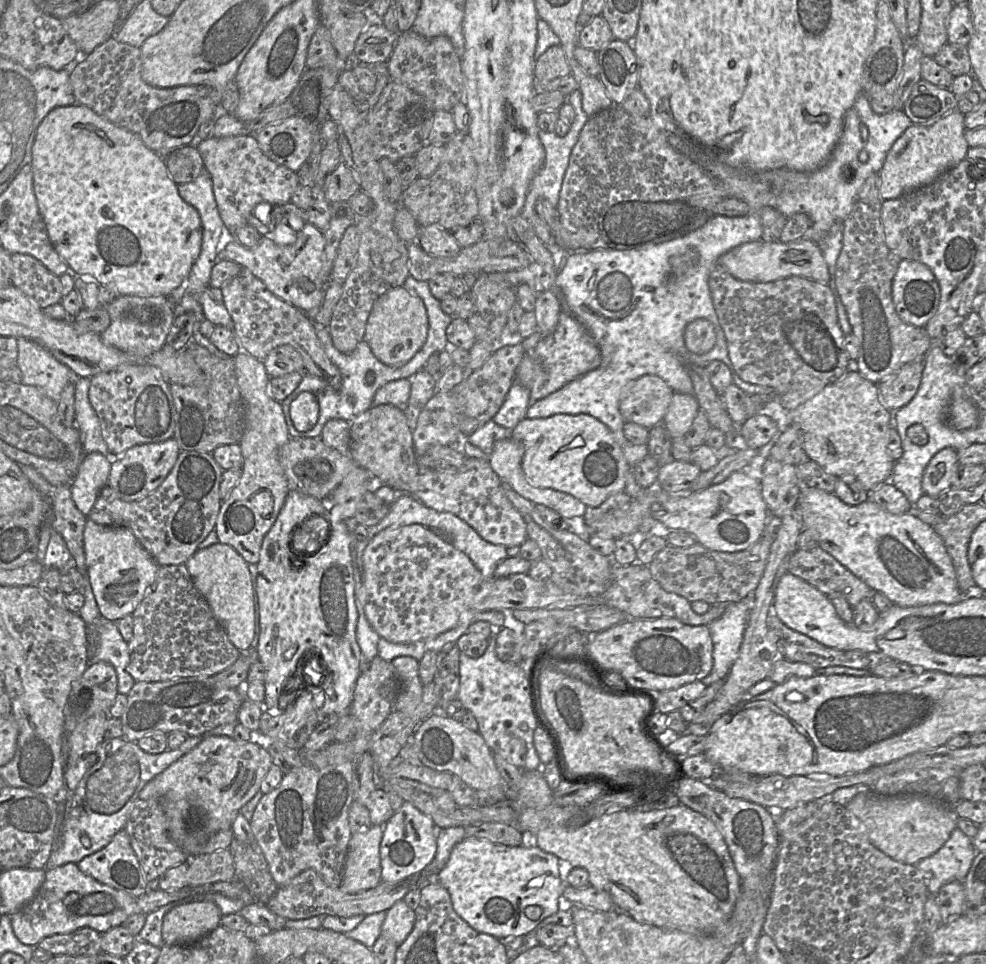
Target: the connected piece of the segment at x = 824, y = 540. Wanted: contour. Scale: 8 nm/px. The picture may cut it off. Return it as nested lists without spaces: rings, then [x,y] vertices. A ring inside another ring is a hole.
[[[801,486],[795,508],[802,516],[803,529],[812,531],[818,546],[833,556],[857,578],[876,592],[882,593],[893,604],[902,608],[920,607],[938,603],[952,605],[960,602],[964,595],[957,586],[956,574],[941,537],[928,525],[911,513],[894,515],[872,500],[850,506],[834,493]]]

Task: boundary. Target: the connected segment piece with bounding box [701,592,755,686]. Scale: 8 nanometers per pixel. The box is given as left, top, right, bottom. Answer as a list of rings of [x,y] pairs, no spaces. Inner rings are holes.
[[[752,592],[738,602],[728,603],[723,614],[707,625],[713,644],[713,667],[701,680],[706,686],[724,679],[738,658],[754,602]]]

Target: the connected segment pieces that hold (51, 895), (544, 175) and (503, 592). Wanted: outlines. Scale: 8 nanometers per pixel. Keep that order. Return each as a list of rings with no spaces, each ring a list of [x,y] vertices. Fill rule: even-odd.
[[[67,863],[45,873],[45,880],[32,900],[11,914],[14,935],[28,946],[35,947],[44,938],[67,934],[81,928],[105,933],[122,925],[136,912],[137,898],[84,874],[75,863]]]
[[[575,90],[567,97],[567,103],[574,108],[575,119],[570,126],[569,132],[565,136],[560,137],[556,135],[555,132],[544,132],[539,130],[539,139],[545,149],[546,156],[542,168],[536,173],[530,182],[524,207],[520,214],[527,220],[531,219],[532,216],[536,214],[535,203],[538,198],[547,199],[553,207],[557,208],[559,195],[562,188],[563,179],[569,165],[571,152],[578,141],[582,128],[590,118],[582,108],[582,95],[579,90]]]
[[[410,524],[389,527],[376,534],[363,554],[365,615],[380,636],[393,643],[408,644],[436,637],[453,629],[465,611],[501,610],[510,614],[516,609],[566,609],[576,606],[605,604],[601,596],[580,596],[567,593],[548,580],[534,580],[528,574],[503,578],[486,578],[470,558],[435,531]]]

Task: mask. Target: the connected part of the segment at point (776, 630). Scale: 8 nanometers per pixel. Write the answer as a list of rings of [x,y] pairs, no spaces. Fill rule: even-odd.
[[[772,604],[766,623],[768,629],[774,634],[774,641],[780,658],[785,658],[791,662],[805,663],[813,668],[822,669],[829,666],[846,666],[854,669],[870,670],[885,662],[893,661],[888,656],[878,652],[865,652],[860,650],[838,650],[827,647],[808,636],[801,634],[787,627],[773,612]]]

